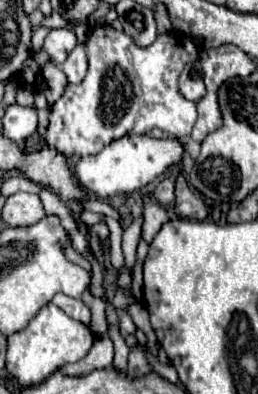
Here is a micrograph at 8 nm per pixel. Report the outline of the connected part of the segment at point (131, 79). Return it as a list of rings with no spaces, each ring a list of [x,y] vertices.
[[[98,25],[90,31],[86,41],[88,73],[80,85],[68,85],[64,95],[50,109],[46,143],[54,145],[66,157],[84,157],[98,153],[114,139],[120,139],[124,135],[146,135],[152,129],[162,129],[164,133],[170,133],[184,141],[186,137],[190,137],[190,131],[196,123],[196,103],[182,97],[182,93],[178,91],[178,77],[186,63],[198,59],[198,53],[200,47],[196,45],[196,41],[178,33],[160,35],[150,47],[140,49],[126,33],[116,31],[110,25]]]

